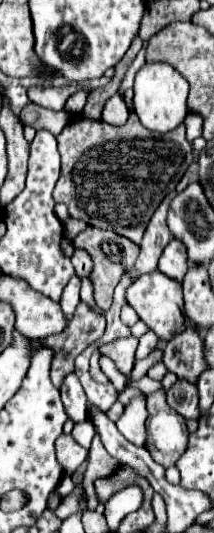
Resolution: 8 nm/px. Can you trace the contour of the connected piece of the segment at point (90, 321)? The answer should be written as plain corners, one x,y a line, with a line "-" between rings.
84,302
78,304
74,318
68,322
66,330
58,336
50,336
44,340
36,340
32,344
32,354
46,346
54,352
52,358
52,382
54,386
60,386
64,376
68,376
74,370
74,358
88,348
90,344
94,344
96,340
102,338
106,328
106,320
100,314
94,314

